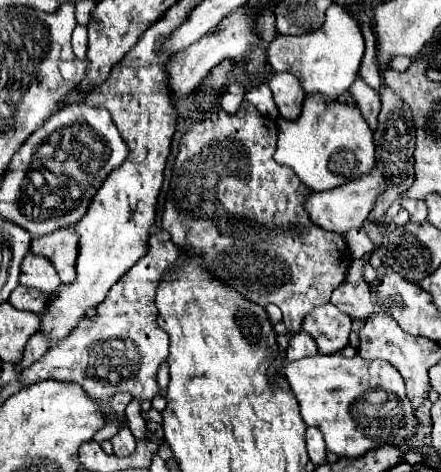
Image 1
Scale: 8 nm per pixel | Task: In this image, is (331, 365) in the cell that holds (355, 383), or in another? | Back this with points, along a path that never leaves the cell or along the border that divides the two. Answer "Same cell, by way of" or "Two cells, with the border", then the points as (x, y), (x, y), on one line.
Same cell, by way of (338, 380), (326, 367)

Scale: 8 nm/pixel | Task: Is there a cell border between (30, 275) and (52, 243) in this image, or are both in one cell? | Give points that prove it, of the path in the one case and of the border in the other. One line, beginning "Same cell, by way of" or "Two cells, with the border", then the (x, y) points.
Two cells, with the border (30, 251), (35, 256), (46, 258), (53, 265), (53, 268), (57, 271), (57, 274), (59, 275), (59, 278), (61, 279), (62, 283)

